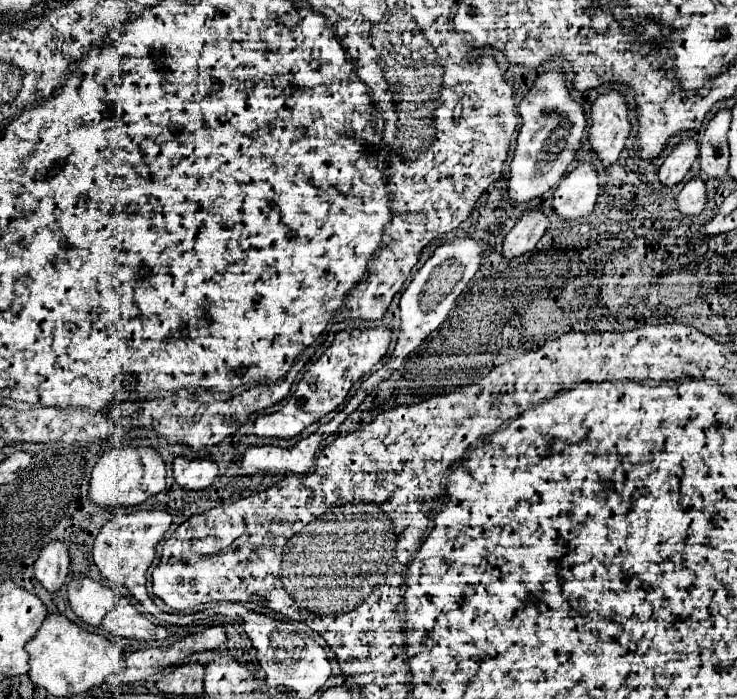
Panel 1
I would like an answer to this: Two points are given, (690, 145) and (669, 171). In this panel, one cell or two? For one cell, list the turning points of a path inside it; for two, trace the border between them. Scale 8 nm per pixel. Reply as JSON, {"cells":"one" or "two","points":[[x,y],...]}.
{"cells":"one","points":[[681,159]]}

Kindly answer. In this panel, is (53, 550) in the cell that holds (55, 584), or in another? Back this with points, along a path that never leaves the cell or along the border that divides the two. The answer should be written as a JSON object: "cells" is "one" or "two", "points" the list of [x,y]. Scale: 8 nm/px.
{"cells":"one","points":[[54,567]]}

